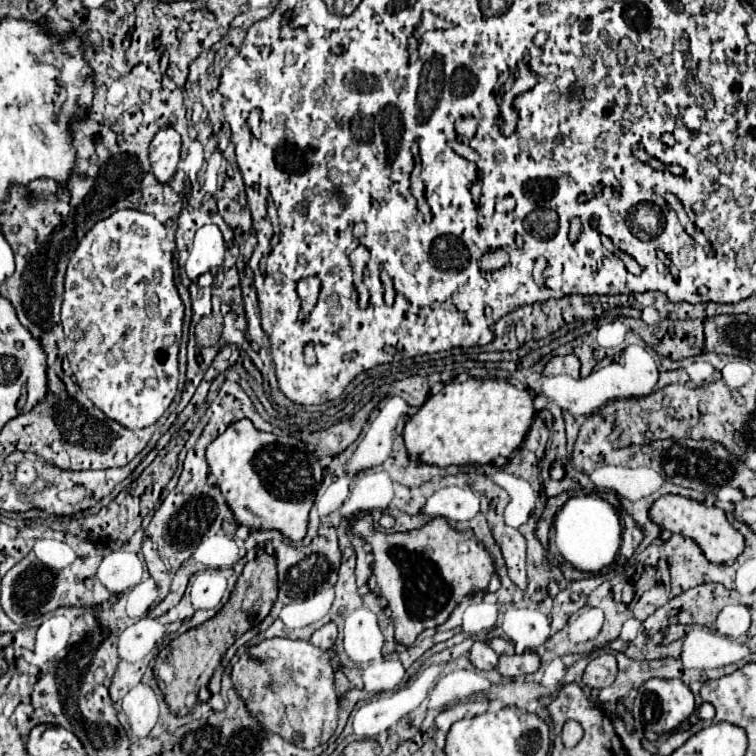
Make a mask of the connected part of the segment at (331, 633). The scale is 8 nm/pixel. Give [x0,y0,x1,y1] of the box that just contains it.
[311,622,337,650]

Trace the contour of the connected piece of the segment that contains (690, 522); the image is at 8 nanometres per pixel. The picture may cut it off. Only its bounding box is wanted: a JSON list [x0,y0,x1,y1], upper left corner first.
[649,494,743,564]

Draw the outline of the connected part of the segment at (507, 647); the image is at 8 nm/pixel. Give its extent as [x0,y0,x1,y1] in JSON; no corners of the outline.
[489,638,515,656]

